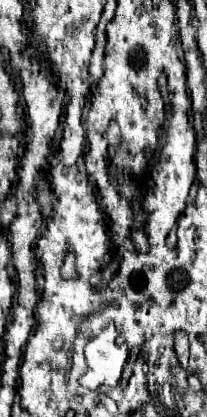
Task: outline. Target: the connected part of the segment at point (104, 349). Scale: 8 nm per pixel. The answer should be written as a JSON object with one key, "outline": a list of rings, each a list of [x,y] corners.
{"outline":[[[108,324],[85,347],[86,372],[80,377],[79,384],[95,392],[101,400],[103,391],[98,386],[100,372],[120,371],[128,358],[128,346],[126,343],[116,344],[117,331],[114,324]]]}

